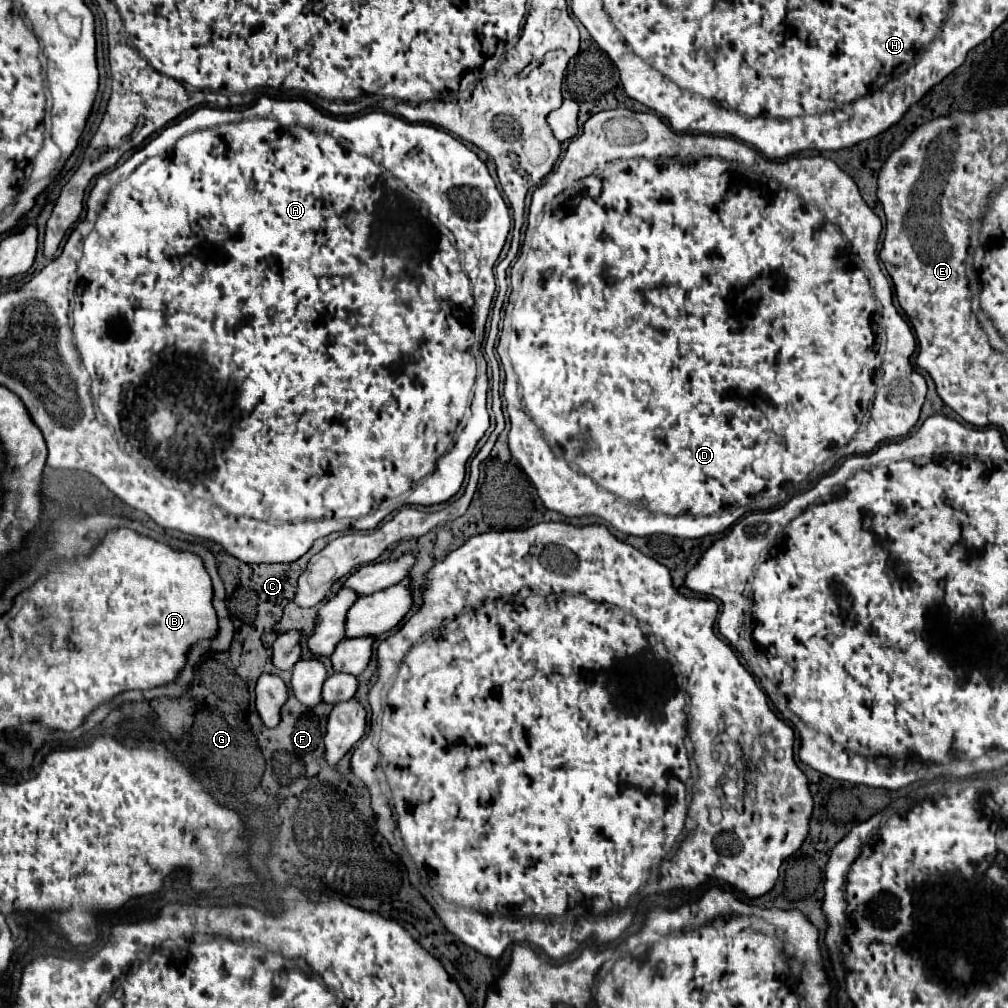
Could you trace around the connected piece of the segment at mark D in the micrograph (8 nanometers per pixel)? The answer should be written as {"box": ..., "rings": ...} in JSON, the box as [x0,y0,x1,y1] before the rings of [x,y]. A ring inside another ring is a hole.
{"box":[497,109,927,539],"rings":[[[607,109],[585,121],[581,135],[577,135],[571,141],[557,171],[549,175],[545,183],[539,185],[533,193],[525,241],[517,255],[519,259],[511,269],[511,293],[497,352],[505,370],[503,397],[511,419],[509,449],[513,459],[535,485],[547,509],[557,511],[569,519],[599,517],[625,535],[647,537],[663,533],[683,539],[697,539],[729,529],[739,517],[751,511],[783,505],[789,499],[791,487],[809,479],[809,475],[817,467],[825,465],[827,461],[831,461],[833,467],[841,457],[871,453],[877,445],[889,439],[905,437],[917,423],[921,405],[925,401],[927,385],[923,375],[911,363],[911,355],[915,351],[915,337],[911,333],[909,323],[903,319],[903,315],[899,315],[895,305],[891,305],[891,333],[887,333],[881,315],[881,307],[893,303],[891,285],[883,275],[877,259],[881,219],[867,207],[867,203],[859,195],[855,181],[845,171],[841,171],[831,159],[789,157],[789,161],[775,161],[777,181],[773,177],[755,173],[753,169],[767,169],[767,159],[761,153],[757,153],[757,149],[745,143],[739,143],[729,137],[681,135],[669,129],[653,113],[635,113],[631,109]],[[865,409],[869,409],[869,419],[859,427],[859,415]]]}

